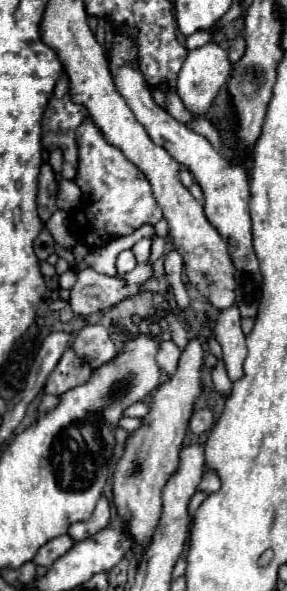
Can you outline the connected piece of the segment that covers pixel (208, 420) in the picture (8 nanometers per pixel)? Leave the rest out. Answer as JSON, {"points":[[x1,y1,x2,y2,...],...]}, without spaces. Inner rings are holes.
{"points":[[200,409,190,419,190,431,194,435,202,435,202,433,210,431,212,425,214,425,214,413,210,409]]}

